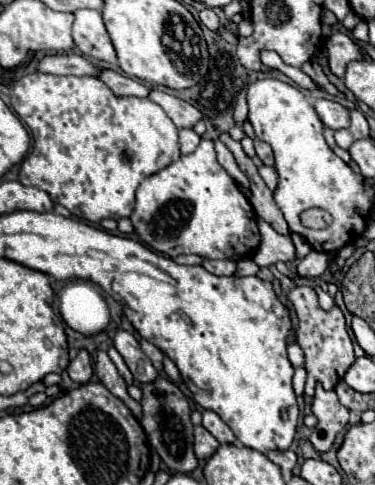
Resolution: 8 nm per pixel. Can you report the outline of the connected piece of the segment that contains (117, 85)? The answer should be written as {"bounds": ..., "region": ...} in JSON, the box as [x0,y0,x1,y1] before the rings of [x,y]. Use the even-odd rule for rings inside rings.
{"bounds":[100,69,150,97],"region":[[[104,69],[102,71],[102,77],[100,77],[112,91],[114,95],[134,95],[134,97],[148,97],[150,93],[150,87],[126,77],[126,75],[120,75],[116,71],[110,71],[110,69]]]}

